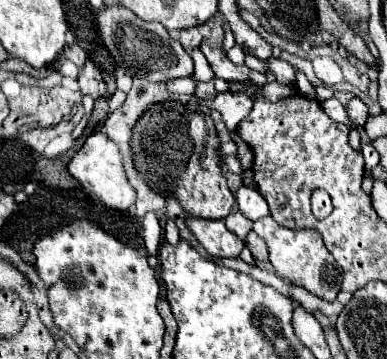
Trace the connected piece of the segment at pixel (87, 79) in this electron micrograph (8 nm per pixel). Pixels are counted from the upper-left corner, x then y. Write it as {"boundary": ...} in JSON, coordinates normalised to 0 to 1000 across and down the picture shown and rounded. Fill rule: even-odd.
{"boundary":[[[225,170],[220,187],[204,198],[204,242],[209,242],[209,259],[214,265],[230,265],[240,276],[256,276],[271,265],[276,242],[271,242],[271,226],[261,214],[261,198],[256,187],[240,175],[240,170]]]}

